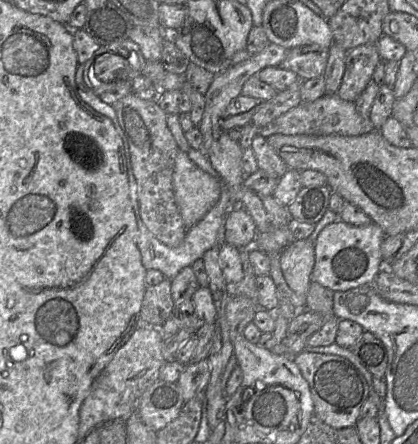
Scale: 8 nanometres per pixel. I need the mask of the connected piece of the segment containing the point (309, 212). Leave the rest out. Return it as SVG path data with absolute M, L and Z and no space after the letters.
M329 185L302 187L287 211L291 219L316 224L329 209L329 199L333 193Z

